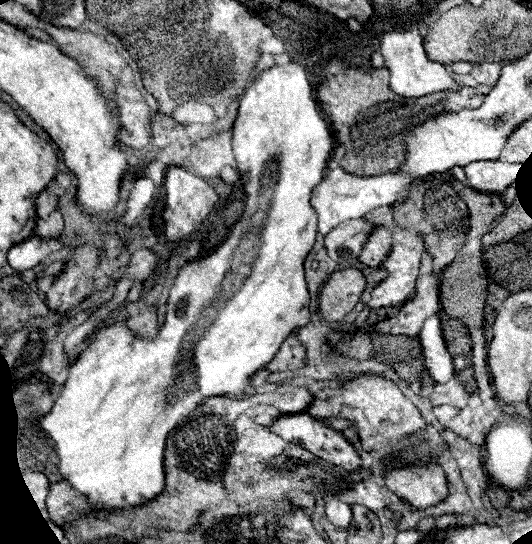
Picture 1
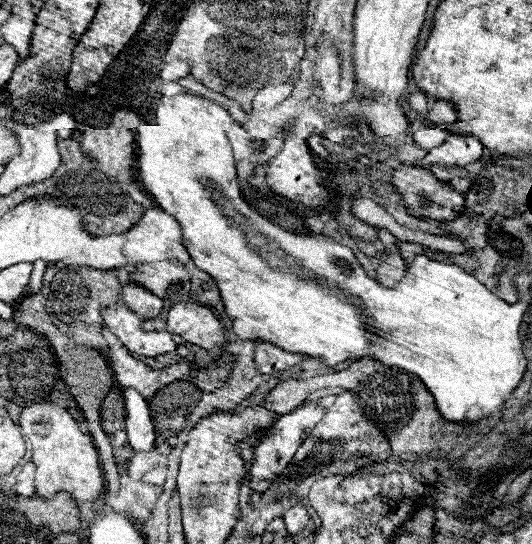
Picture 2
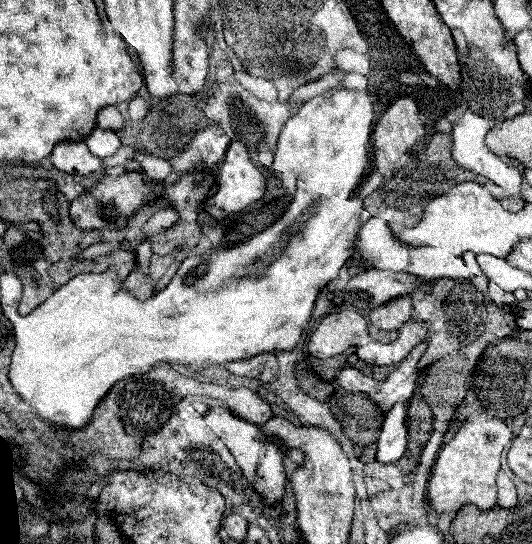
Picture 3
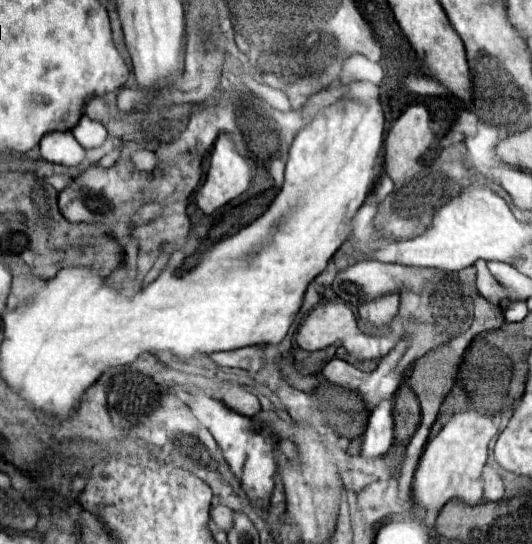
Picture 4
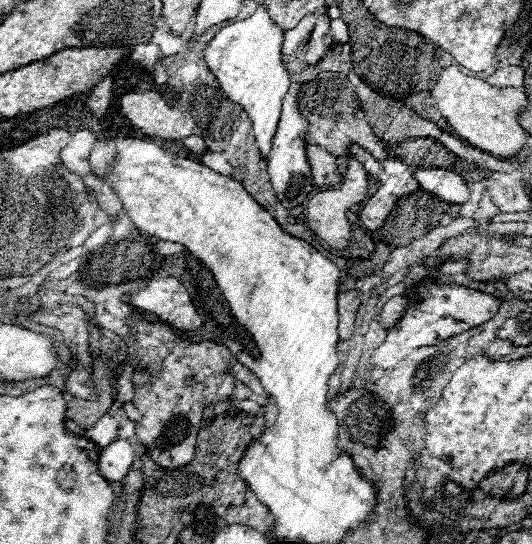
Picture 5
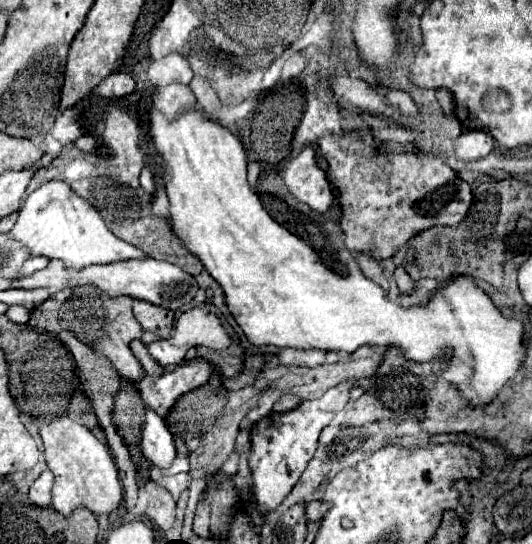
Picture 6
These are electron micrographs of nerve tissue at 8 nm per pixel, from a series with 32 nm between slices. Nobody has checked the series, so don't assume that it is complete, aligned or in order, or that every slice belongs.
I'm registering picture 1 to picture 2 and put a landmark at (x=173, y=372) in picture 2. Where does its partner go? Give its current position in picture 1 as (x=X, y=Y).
(x=384, y=326)

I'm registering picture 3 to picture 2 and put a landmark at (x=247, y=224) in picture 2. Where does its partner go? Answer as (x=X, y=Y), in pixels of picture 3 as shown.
(x=286, y=232)

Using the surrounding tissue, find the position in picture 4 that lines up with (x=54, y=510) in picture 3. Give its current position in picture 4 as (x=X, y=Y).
(x=42, y=502)

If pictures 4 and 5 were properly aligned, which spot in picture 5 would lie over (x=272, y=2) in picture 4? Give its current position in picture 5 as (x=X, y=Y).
(x=0, y=231)

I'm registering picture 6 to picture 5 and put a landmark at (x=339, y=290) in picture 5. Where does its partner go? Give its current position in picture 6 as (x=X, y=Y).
(x=273, y=347)

